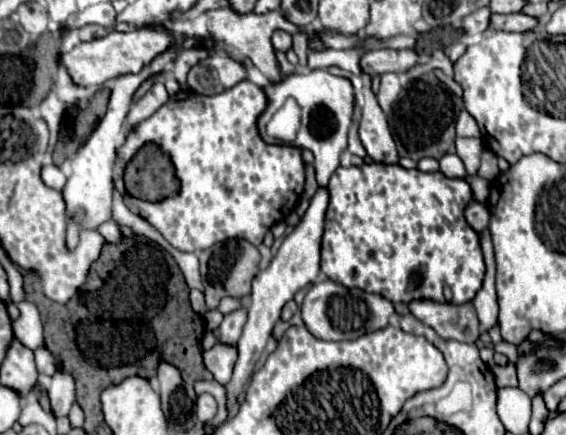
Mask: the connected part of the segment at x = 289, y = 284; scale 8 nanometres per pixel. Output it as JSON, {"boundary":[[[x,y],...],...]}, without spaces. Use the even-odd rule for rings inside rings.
{"boundary":[[[319,188],[317,194],[313,196],[309,210],[305,212],[303,220],[295,226],[295,230],[283,240],[279,252],[275,254],[275,258],[271,260],[271,264],[261,270],[255,278],[253,278],[253,290],[251,290],[251,304],[249,304],[249,318],[247,324],[243,328],[243,334],[237,342],[237,350],[239,350],[239,358],[235,364],[235,372],[231,382],[227,384],[229,390],[229,418],[235,416],[237,412],[237,394],[241,392],[243,384],[249,380],[249,376],[253,374],[253,366],[259,360],[275,322],[281,318],[281,310],[283,306],[297,294],[297,290],[301,290],[303,286],[311,284],[317,280],[319,274],[319,248],[321,248],[321,236],[323,236],[323,220],[325,220],[325,210],[327,210],[327,202],[329,202],[329,194],[327,188]]]}

